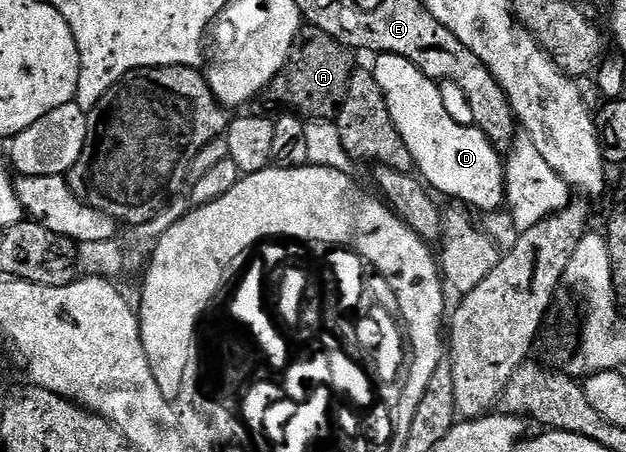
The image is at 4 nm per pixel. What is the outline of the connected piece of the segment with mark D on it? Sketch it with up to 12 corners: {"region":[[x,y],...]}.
{"region":[[412,61],[372,70],[417,174],[439,196],[494,211],[498,148],[446,112]]}

